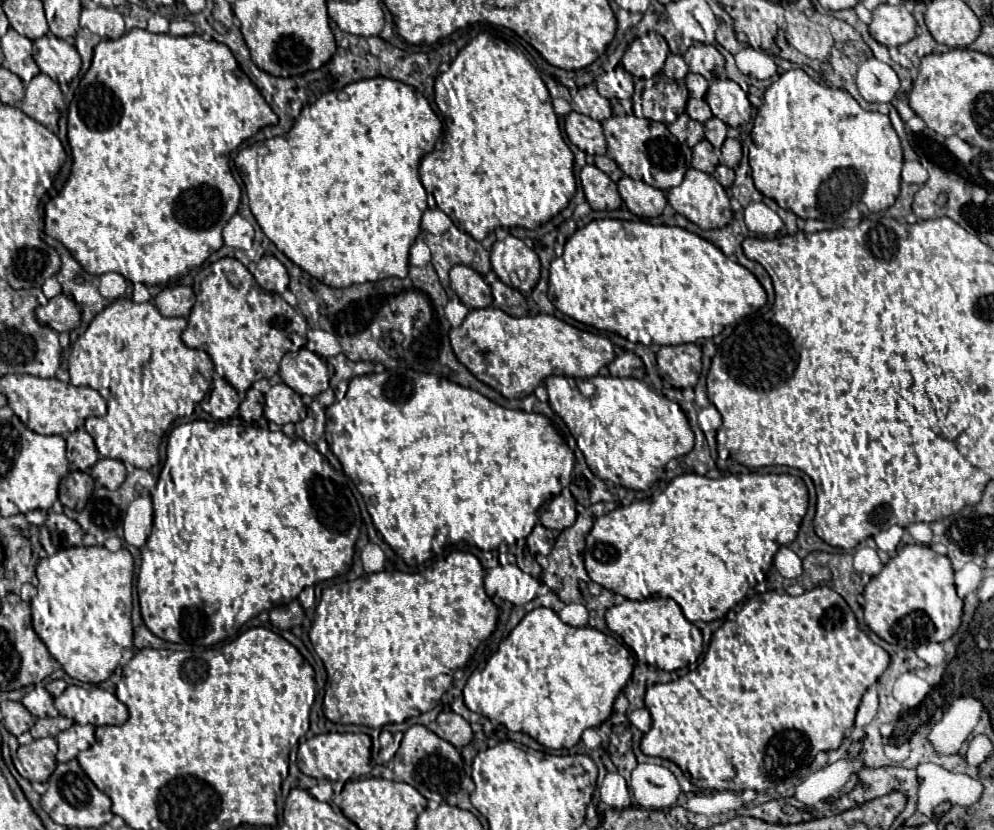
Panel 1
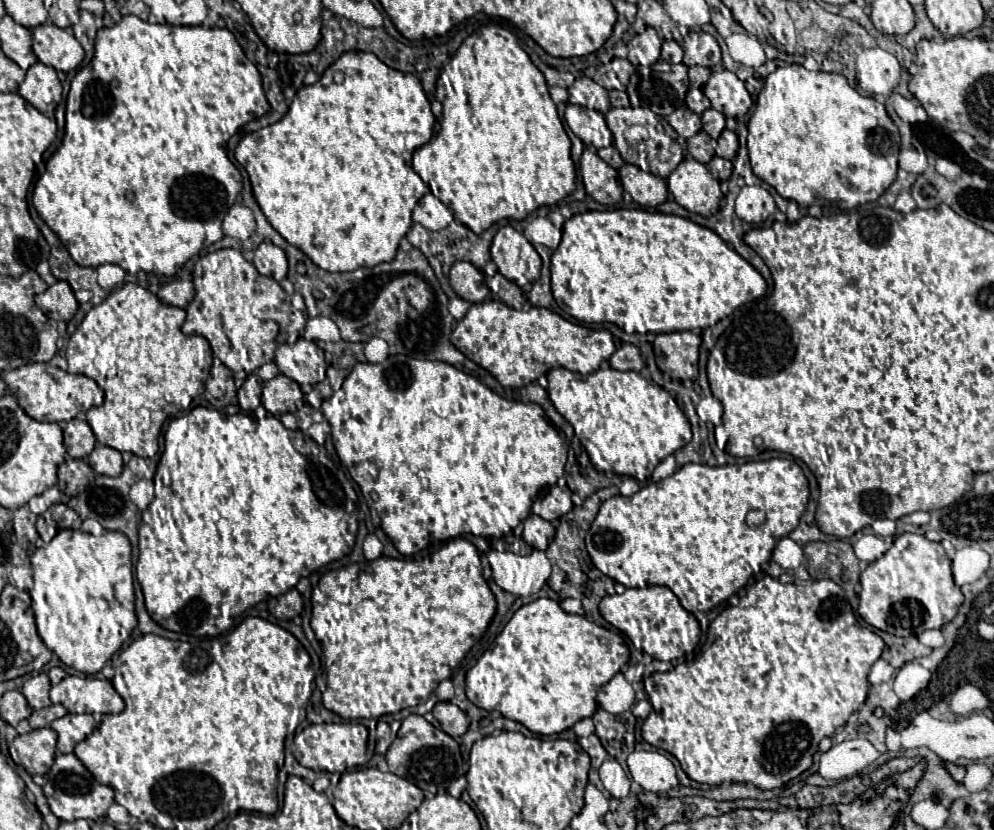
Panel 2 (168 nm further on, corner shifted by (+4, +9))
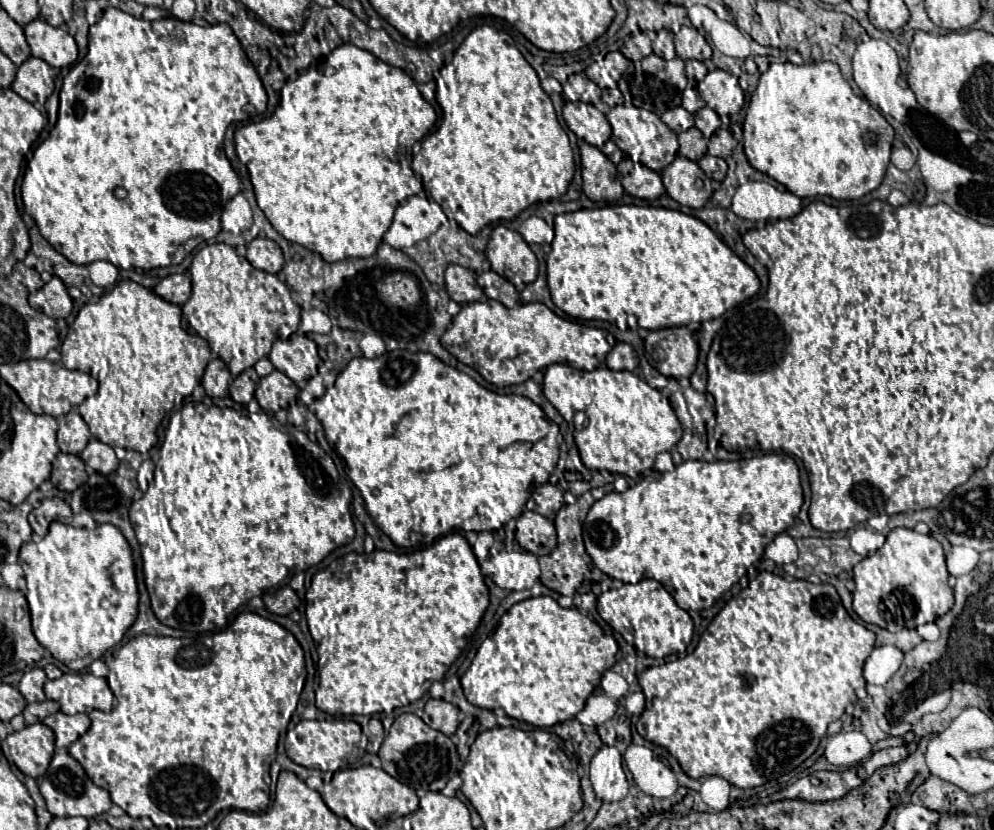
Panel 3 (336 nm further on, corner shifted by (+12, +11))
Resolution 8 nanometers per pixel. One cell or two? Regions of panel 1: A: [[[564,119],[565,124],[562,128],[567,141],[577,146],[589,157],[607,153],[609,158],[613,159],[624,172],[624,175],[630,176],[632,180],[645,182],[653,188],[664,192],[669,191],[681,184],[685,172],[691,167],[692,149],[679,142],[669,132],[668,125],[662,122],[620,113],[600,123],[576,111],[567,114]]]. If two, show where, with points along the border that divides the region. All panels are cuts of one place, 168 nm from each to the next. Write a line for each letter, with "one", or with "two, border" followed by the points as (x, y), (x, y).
A: two, border (602, 123), (601, 127), (606, 142), (606, 152)

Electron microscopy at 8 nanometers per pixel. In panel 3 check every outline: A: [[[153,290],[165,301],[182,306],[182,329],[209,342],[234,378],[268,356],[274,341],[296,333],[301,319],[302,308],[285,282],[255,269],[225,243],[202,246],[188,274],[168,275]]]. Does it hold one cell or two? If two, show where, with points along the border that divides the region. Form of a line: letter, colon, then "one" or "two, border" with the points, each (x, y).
A: two, border (188, 273), (191, 291), (182, 306)

